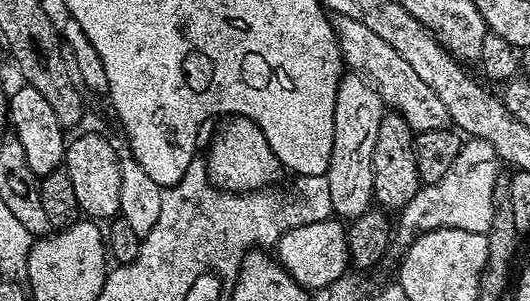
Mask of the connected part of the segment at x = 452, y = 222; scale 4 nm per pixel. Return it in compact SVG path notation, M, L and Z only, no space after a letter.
M469 138L463 144L442 181L425 183L399 212L400 223L395 224L394 239L407 249L422 233L434 229L466 229L470 233L488 234L495 215L495 181L502 173L502 160L494 145L486 139Z

